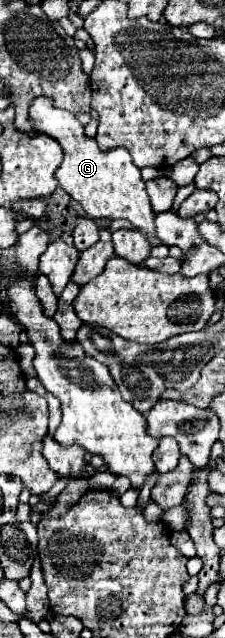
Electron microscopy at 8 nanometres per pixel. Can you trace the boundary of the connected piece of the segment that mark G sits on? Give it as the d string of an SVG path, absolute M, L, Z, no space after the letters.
M34 97L28 111L32 127L40 133L54 137L60 143L64 151L64 161L56 171L56 179L60 187L82 205L88 217L128 219L136 229L154 235L154 211L150 207L150 199L140 177L140 169L134 165L130 153L124 147L100 151L96 139L84 133L84 127L76 119L76 115L54 107L54 101L50 101L50 97Z

